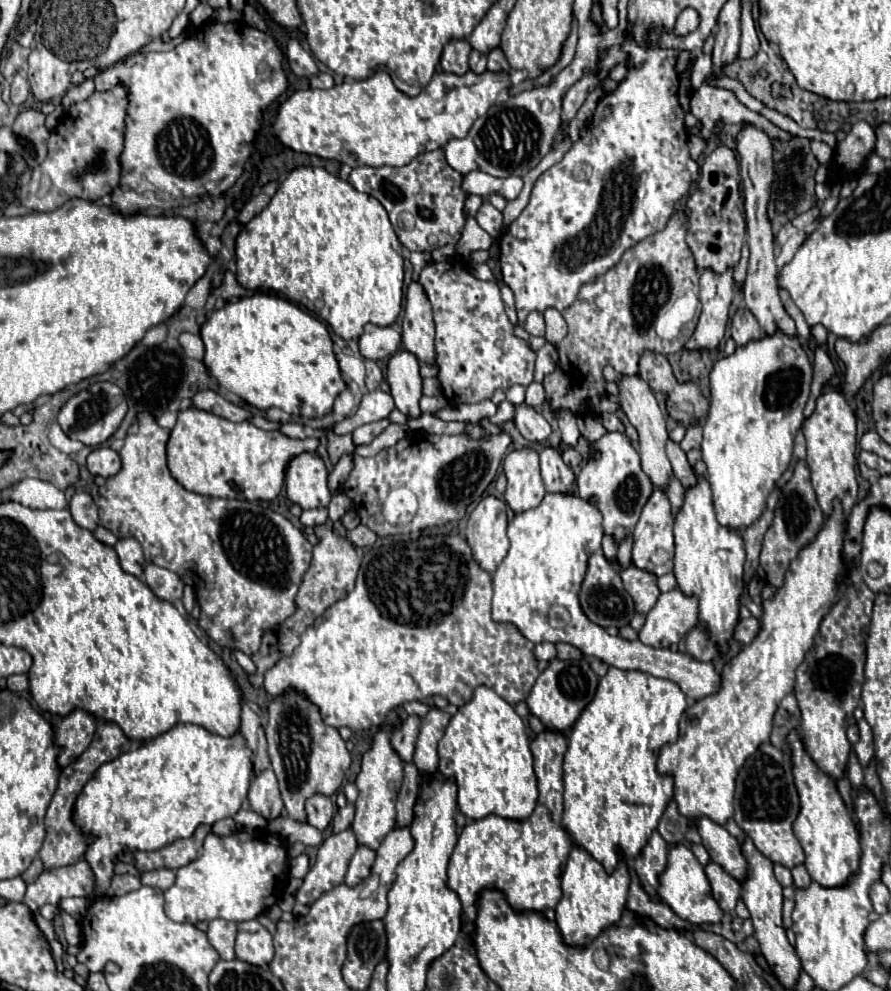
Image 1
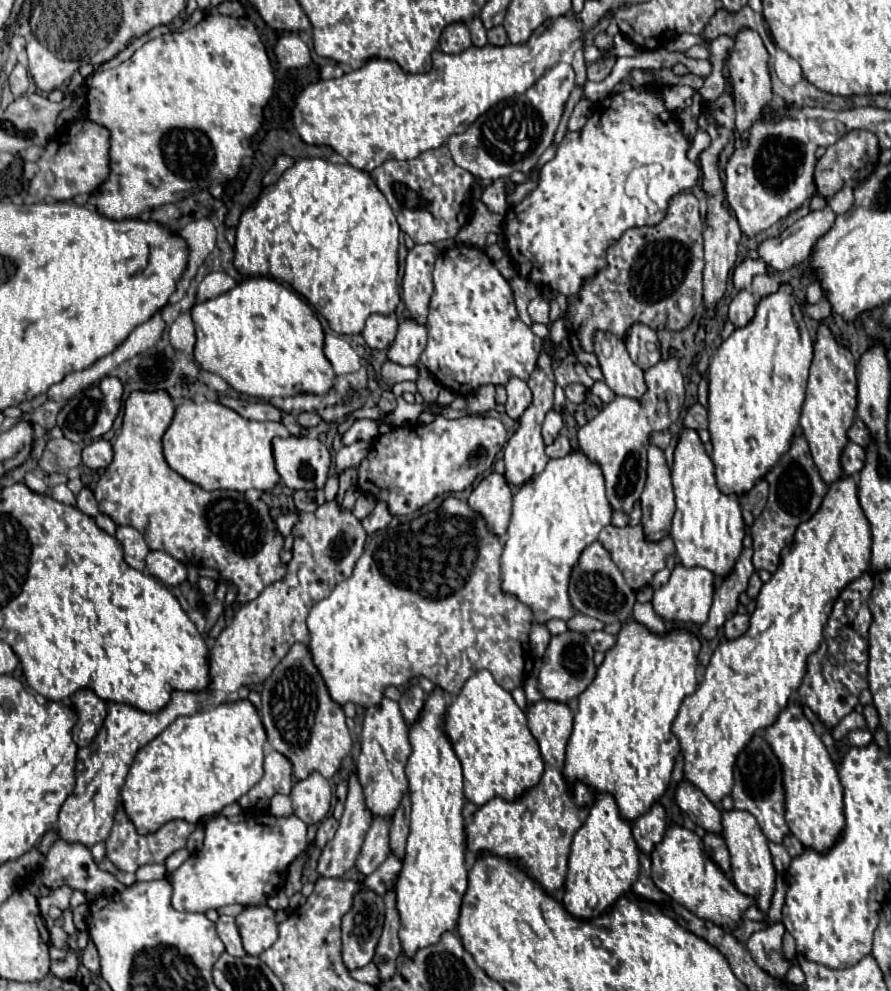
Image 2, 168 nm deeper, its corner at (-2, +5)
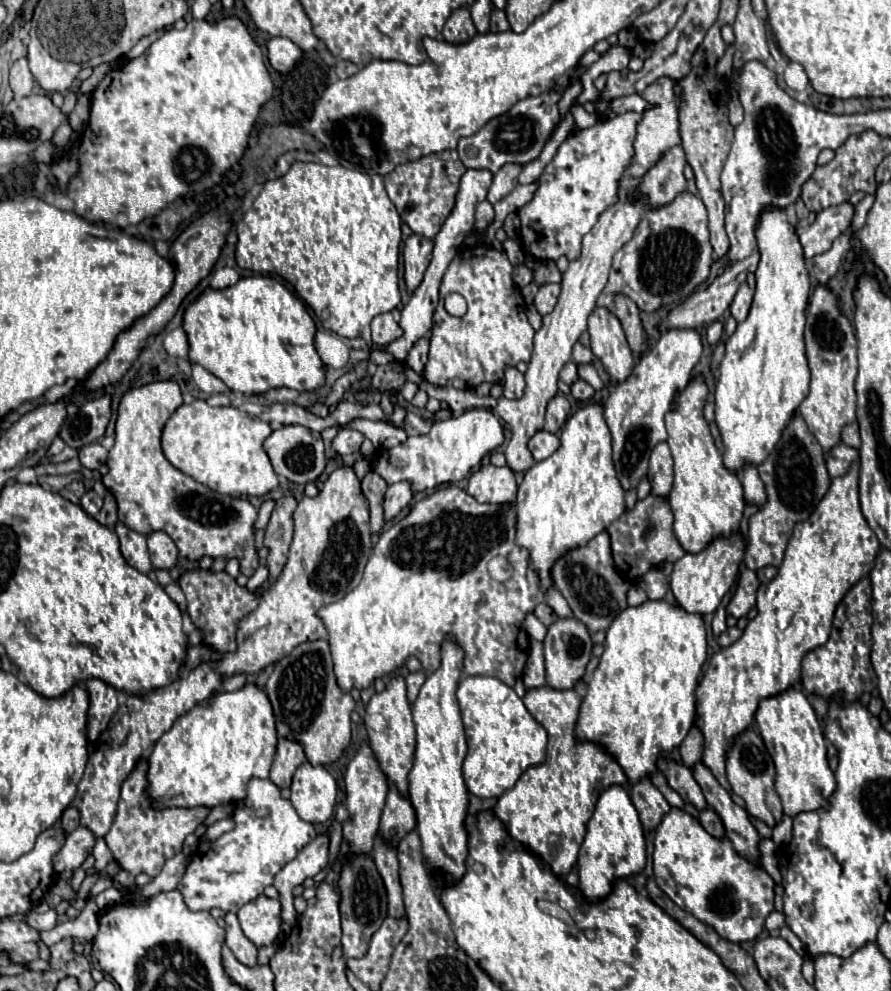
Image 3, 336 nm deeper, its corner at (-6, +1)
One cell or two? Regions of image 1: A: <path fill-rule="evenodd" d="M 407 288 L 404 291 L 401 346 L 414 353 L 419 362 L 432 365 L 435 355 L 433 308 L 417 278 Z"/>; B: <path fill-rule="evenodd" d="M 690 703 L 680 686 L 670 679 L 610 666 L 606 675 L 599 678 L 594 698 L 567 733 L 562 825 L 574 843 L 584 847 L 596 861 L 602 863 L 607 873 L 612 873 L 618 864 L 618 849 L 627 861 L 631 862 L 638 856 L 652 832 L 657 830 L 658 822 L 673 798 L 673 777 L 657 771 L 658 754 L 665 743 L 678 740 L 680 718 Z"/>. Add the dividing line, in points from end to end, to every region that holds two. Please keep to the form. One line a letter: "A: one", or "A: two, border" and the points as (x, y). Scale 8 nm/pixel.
A: one
B: one

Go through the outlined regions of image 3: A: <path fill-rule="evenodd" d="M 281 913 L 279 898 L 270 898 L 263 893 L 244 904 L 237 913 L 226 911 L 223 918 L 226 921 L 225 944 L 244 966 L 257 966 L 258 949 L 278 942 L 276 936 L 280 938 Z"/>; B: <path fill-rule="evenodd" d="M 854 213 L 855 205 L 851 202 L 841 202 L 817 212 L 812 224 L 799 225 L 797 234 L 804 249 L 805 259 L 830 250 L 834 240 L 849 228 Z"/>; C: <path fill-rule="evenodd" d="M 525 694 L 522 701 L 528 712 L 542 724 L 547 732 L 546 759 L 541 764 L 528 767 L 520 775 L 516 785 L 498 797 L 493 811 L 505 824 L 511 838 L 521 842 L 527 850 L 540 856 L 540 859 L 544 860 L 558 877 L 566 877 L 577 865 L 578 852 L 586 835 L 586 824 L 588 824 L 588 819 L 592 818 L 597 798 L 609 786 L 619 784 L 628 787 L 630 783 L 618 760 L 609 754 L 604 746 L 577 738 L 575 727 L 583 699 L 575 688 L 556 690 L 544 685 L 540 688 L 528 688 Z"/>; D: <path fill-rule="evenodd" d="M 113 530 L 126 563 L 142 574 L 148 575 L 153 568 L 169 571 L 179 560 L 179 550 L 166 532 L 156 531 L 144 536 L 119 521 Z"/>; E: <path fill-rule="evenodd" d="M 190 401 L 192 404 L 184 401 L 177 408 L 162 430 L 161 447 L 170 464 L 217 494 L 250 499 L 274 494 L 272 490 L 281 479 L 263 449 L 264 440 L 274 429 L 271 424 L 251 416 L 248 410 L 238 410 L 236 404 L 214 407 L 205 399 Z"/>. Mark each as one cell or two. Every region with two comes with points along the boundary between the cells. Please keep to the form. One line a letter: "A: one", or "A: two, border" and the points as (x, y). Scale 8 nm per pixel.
A: two, border (237, 913), (236, 917), (241, 930), (259, 947)
B: one
C: one
D: two, border (146, 536), (147, 552), (153, 567)
E: one

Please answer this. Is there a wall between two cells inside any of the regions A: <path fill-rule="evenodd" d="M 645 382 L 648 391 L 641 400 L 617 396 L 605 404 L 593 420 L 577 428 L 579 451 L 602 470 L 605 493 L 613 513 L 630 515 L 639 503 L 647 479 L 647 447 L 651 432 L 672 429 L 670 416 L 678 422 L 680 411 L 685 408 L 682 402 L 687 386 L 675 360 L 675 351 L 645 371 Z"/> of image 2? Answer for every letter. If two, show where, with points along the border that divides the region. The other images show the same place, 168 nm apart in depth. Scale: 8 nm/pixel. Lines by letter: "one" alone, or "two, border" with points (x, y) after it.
A: one

